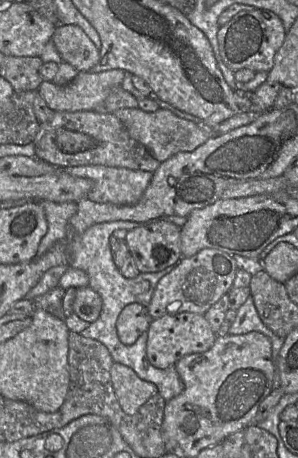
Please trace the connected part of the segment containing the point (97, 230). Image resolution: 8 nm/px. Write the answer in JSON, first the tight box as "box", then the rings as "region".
{"box":[25,201,187,402],"region":[[[39,201],[39,203],[42,209],[44,210],[48,229],[47,229],[47,233],[42,238],[39,244],[36,257],[42,256],[56,244],[63,243],[67,251],[67,264],[55,266],[47,270],[42,275],[38,283],[26,294],[25,298],[33,301],[36,297],[41,296],[47,293],[49,290],[57,287],[59,279],[62,277],[62,275],[66,272],[66,270],[69,267],[80,269],[86,272],[86,274],[89,277],[88,286],[92,288],[94,291],[96,291],[102,299],[102,310],[101,310],[99,318],[95,322],[90,323],[89,327],[83,330],[82,332],[80,332],[80,334],[84,337],[91,338],[102,343],[110,352],[111,357],[114,362],[130,367],[131,369],[135,371],[135,373],[142,380],[151,382],[154,385],[156,385],[156,387],[158,388],[158,393],[164,398],[166,402],[176,397],[177,396],[175,395],[176,390],[172,390],[172,385],[173,385],[172,381],[174,381],[174,374],[175,374],[174,371],[171,369],[169,370],[158,369],[154,367],[152,364],[150,364],[150,362],[147,359],[147,354],[146,354],[146,347],[147,347],[147,340],[148,340],[147,331],[142,333],[134,344],[125,345],[119,340],[117,329],[116,329],[117,318],[120,312],[122,311],[122,309],[126,305],[131,304],[131,303],[139,303],[147,308],[153,296],[153,293],[156,289],[157,283],[164,275],[168,274],[171,270],[173,270],[175,266],[169,266],[166,269],[161,270],[159,272],[155,272],[155,273],[141,273],[140,272],[135,278],[131,278],[131,279],[125,278],[124,276],[122,276],[120,269],[118,269],[116,265],[114,264],[112,253],[110,250],[110,245],[109,245],[109,238],[111,237],[112,233],[116,230],[123,229],[123,230],[129,231],[135,228],[149,225],[153,222],[166,221],[166,222],[170,222],[181,227],[186,223],[187,217],[161,216],[156,219],[149,220],[152,222],[135,222],[135,221],[123,221],[123,220],[103,222],[103,223],[94,224],[90,226],[88,229],[86,229],[83,233],[78,234],[78,233],[74,233],[71,230],[70,225],[69,225],[69,221],[71,217],[77,211],[77,203],[75,202],[55,203],[52,201]]]}

